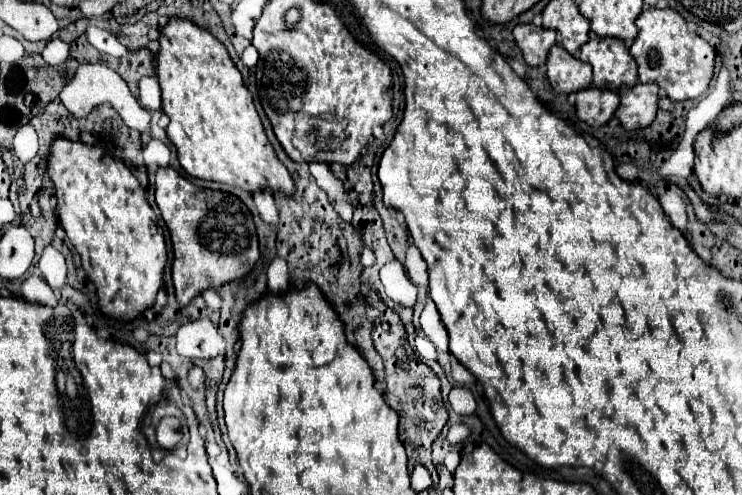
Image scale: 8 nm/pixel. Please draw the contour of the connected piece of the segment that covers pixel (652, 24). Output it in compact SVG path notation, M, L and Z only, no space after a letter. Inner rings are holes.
M648 8L636 18L638 36L630 54L638 62L640 82L656 82L674 102L704 94L714 72L714 48L696 32L688 30L684 18L674 8Z

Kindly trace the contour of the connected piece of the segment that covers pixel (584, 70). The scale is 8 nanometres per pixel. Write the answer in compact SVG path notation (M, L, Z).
M554 44L548 54L546 76L556 92L578 92L592 84L592 66L574 58L560 44Z

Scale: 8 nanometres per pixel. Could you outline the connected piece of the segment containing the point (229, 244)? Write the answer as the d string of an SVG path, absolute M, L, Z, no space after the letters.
M166 166L156 172L156 204L172 238L172 280L180 306L186 306L206 288L218 288L248 274L258 262L256 226L238 196L220 190L200 190L180 172Z

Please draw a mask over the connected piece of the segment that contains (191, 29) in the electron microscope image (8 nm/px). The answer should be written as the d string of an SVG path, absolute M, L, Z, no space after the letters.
M170 18L162 28L158 38L160 50L156 54L156 76L162 90L162 110L170 118L166 134L170 142L178 150L178 160L182 168L196 178L204 180L218 180L232 186L238 186L248 192L256 190L272 190L294 194L294 182L286 170L286 166L278 160L260 116L254 108L252 94L244 86L240 70L228 56L226 46L214 38L206 28L200 28L188 18Z

